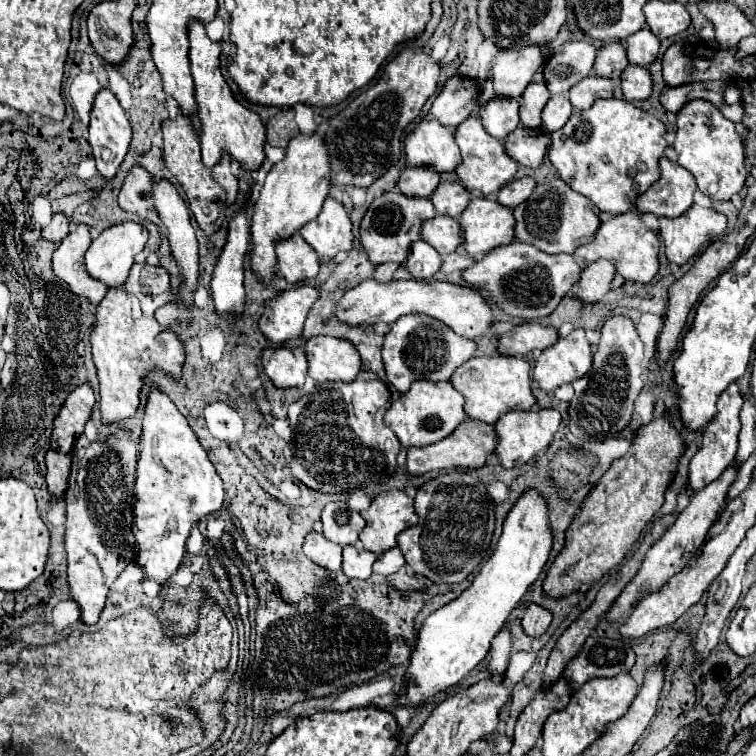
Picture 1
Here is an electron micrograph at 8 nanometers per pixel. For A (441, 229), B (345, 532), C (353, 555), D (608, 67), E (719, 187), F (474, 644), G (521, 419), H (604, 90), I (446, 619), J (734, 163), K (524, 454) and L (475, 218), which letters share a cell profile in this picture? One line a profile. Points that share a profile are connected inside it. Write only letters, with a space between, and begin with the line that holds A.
A
B
C
D
E J
F I
G K
H
L

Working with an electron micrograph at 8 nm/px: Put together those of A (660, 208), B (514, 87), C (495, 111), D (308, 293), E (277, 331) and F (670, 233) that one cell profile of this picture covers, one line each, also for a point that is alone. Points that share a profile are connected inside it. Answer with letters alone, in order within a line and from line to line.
A
B
C
D E
F

